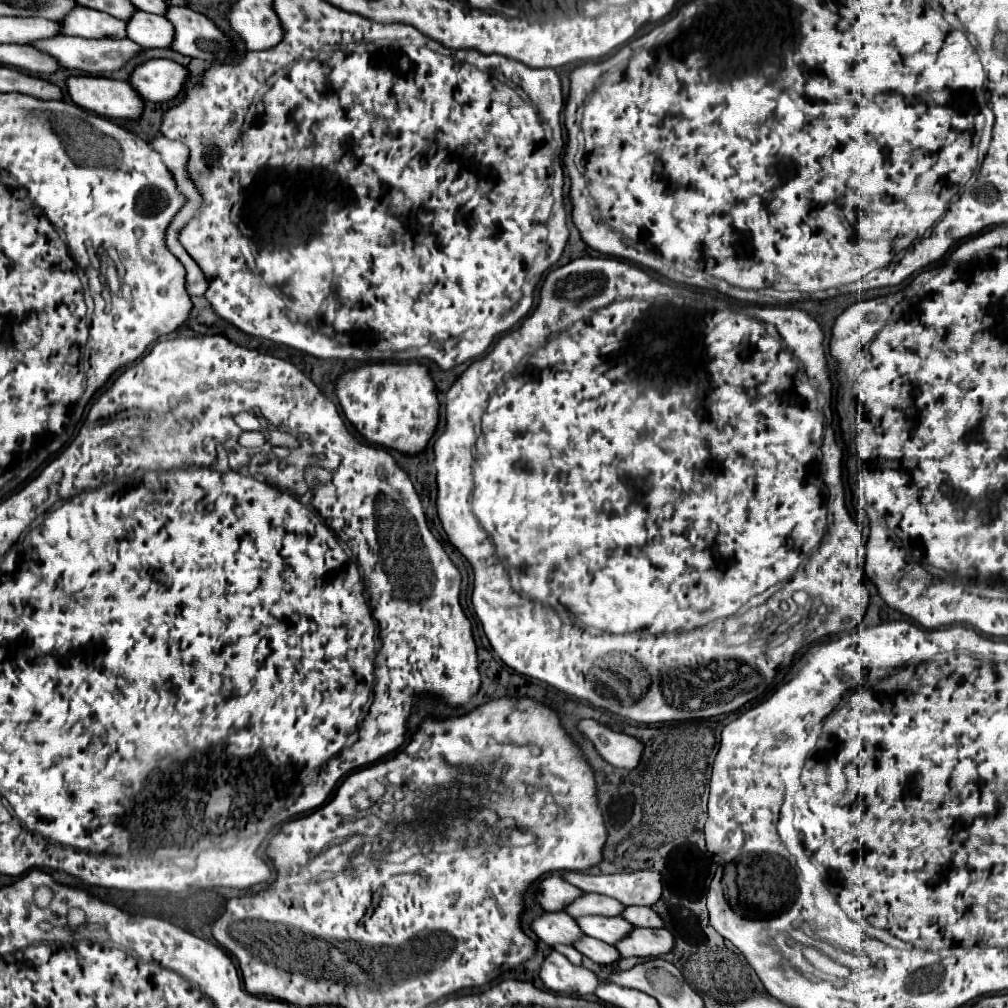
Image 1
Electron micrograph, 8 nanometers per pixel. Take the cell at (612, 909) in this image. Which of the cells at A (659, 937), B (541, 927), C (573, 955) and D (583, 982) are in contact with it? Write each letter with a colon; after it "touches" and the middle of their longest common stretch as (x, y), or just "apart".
A: apart
B: touches (568, 915)
C: apart
D: apart

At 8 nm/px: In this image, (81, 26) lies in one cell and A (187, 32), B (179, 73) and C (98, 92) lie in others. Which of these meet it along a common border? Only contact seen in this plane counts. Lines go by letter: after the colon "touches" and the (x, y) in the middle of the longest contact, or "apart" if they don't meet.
A: apart
B: apart
C: apart

